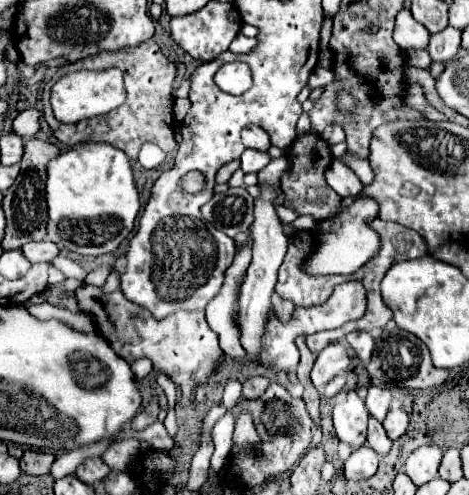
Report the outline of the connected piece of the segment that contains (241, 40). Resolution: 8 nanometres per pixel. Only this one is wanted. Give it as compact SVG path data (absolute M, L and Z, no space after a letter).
M239 33L239 35L233 39L233 43L229 45L229 51L231 51L231 53L237 53L237 55L243 55L243 53L251 53L257 45L259 45L257 39L247 39L245 35Z

